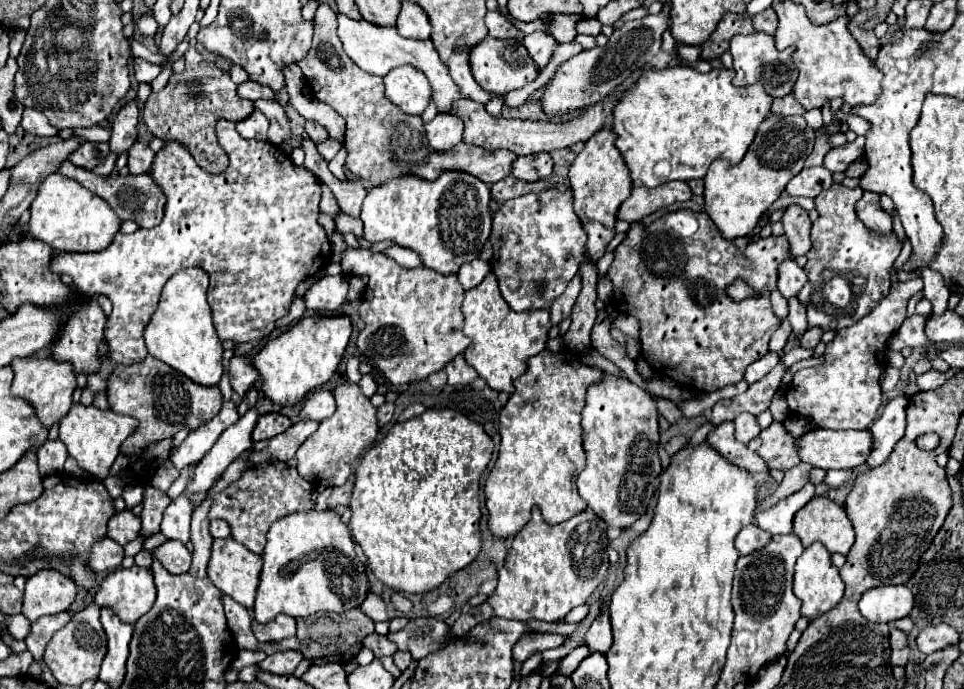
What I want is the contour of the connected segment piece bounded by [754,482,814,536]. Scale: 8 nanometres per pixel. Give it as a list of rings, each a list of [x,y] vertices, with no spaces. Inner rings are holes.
[[[808,482],[802,490],[778,500],[772,508],[758,510],[754,524],[762,530],[774,534],[790,534],[792,532],[792,518],[794,514],[814,496],[814,484]]]

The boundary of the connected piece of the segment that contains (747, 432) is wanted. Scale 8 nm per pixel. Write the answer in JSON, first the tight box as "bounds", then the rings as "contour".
{"bounds":[736,414,760,444],"contour":[[[740,414],[736,420],[736,438],[744,444],[748,444],[752,438],[756,438],[760,434],[760,426],[756,422],[754,414]]]}

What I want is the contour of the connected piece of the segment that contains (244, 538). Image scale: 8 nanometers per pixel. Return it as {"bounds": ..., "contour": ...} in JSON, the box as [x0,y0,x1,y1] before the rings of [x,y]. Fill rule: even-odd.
{"bounds":[210,462,316,554],"contour":[[[264,462],[264,466],[252,466],[242,474],[234,486],[226,488],[218,498],[214,498],[214,506],[210,508],[210,520],[226,520],[230,526],[230,534],[234,540],[244,544],[254,554],[262,554],[266,544],[266,532],[268,528],[288,516],[296,514],[300,510],[312,510],[316,506],[316,490],[298,476],[296,468],[286,462]]]}

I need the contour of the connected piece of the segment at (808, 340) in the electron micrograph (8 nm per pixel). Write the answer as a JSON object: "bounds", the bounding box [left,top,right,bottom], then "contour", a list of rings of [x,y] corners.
{"bounds":[802,328,824,350],"contour":[[[810,328],[808,332],[806,332],[806,338],[802,338],[802,346],[804,348],[810,348],[810,350],[814,350],[816,348],[816,344],[820,342],[820,338],[822,338],[822,334],[824,334],[824,330],[822,328]]]}

